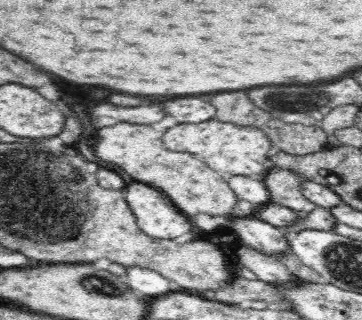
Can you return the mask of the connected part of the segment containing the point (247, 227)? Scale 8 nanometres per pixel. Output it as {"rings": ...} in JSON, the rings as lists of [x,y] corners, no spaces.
{"rings":[[[233,216],[227,221],[227,228],[233,231],[242,245],[251,246],[268,256],[278,257],[286,251],[291,253],[289,242],[281,229],[256,217]]]}

